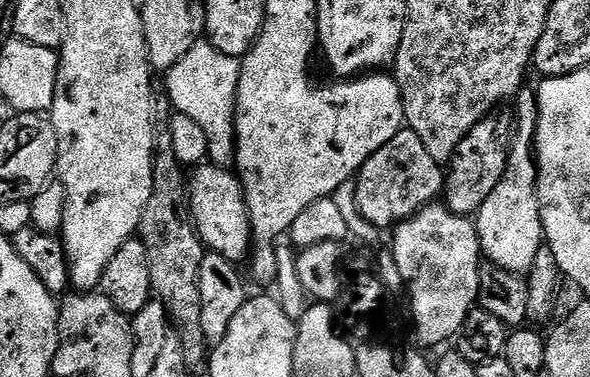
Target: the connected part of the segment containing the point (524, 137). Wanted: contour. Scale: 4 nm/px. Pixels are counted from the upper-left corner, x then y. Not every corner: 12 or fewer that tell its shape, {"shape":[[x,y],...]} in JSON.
{"shape":[[518,89],[503,179],[475,215],[484,260],[525,275],[545,245],[536,92]]}

